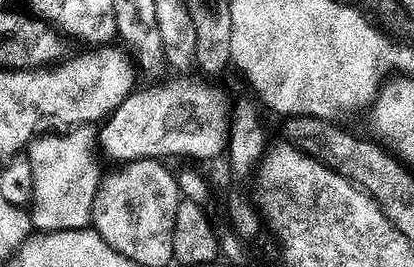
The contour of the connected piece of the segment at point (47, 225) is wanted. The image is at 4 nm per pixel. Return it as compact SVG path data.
M94 124L76 126L64 133L38 135L28 145L25 155L31 163L34 179L29 213L32 227L43 234L65 234L84 228L92 219L94 198L100 177L93 176L91 148L97 142Z

